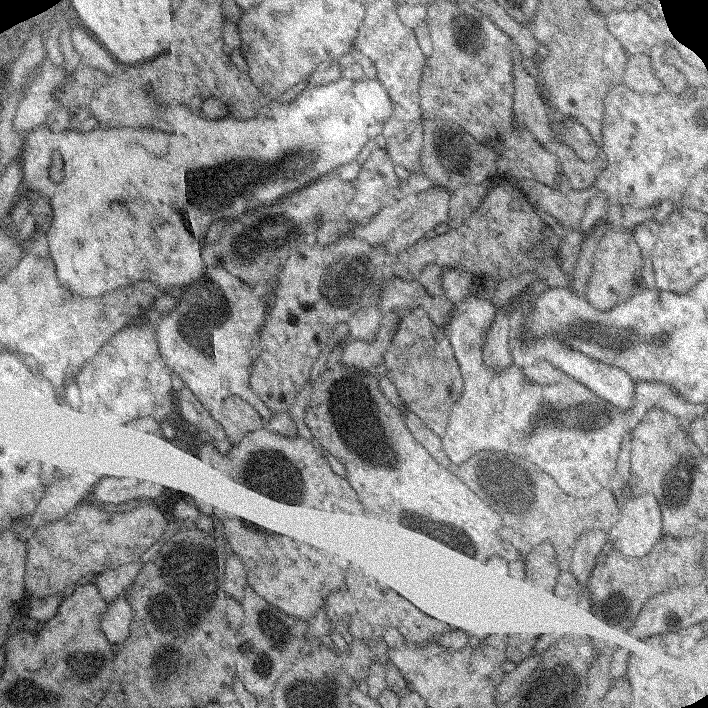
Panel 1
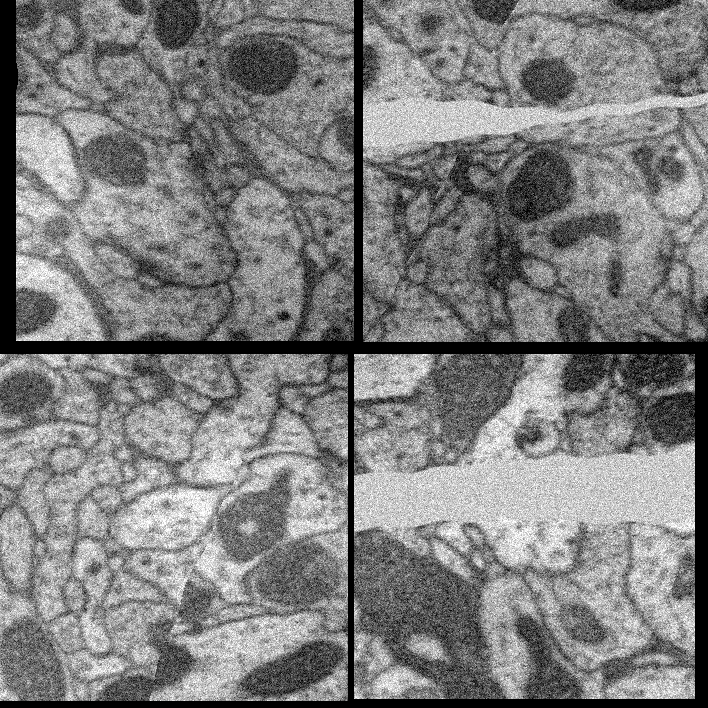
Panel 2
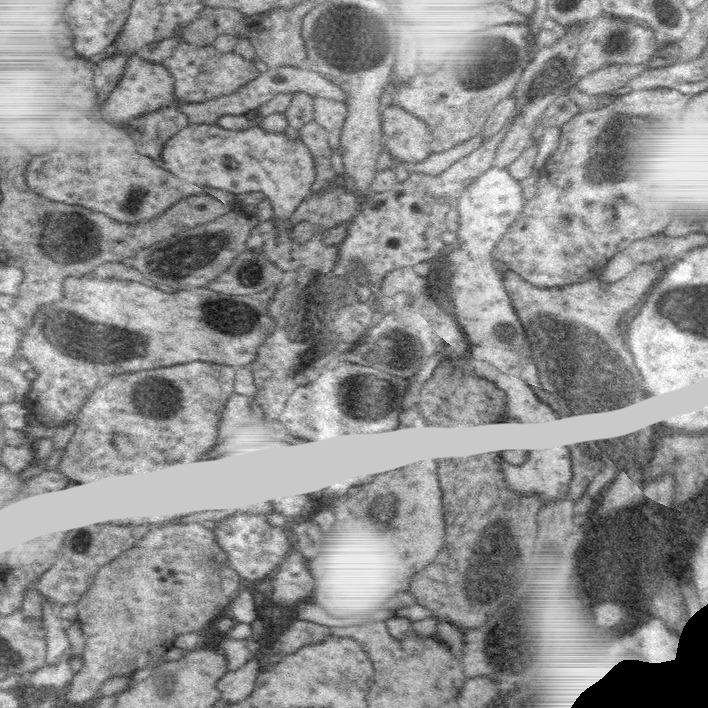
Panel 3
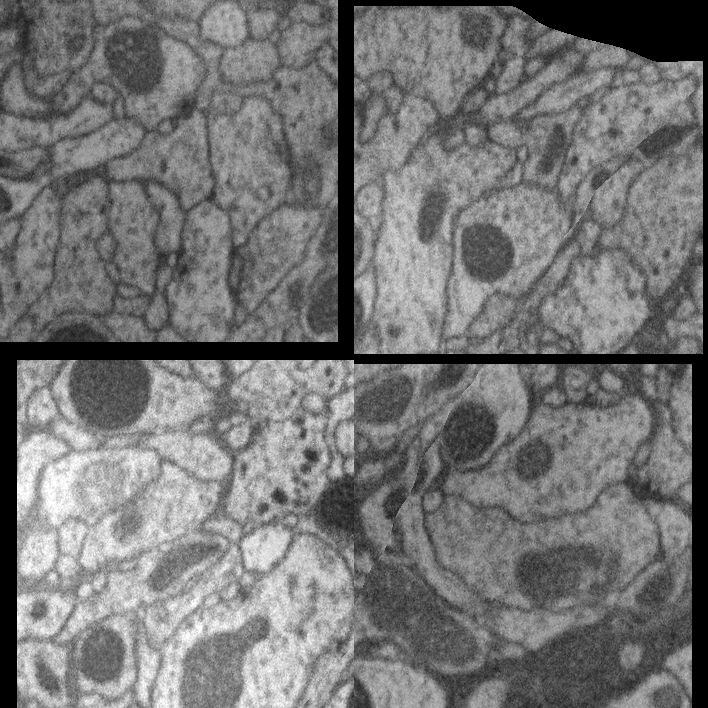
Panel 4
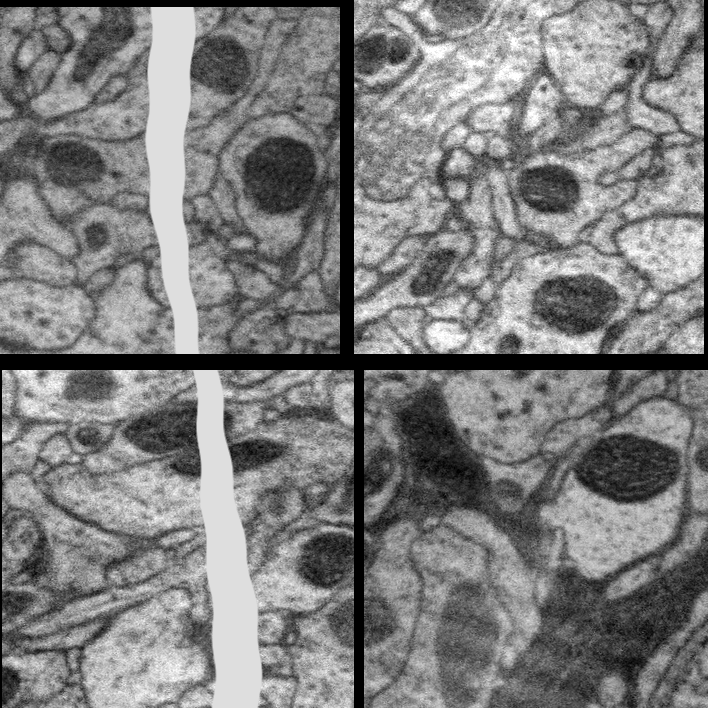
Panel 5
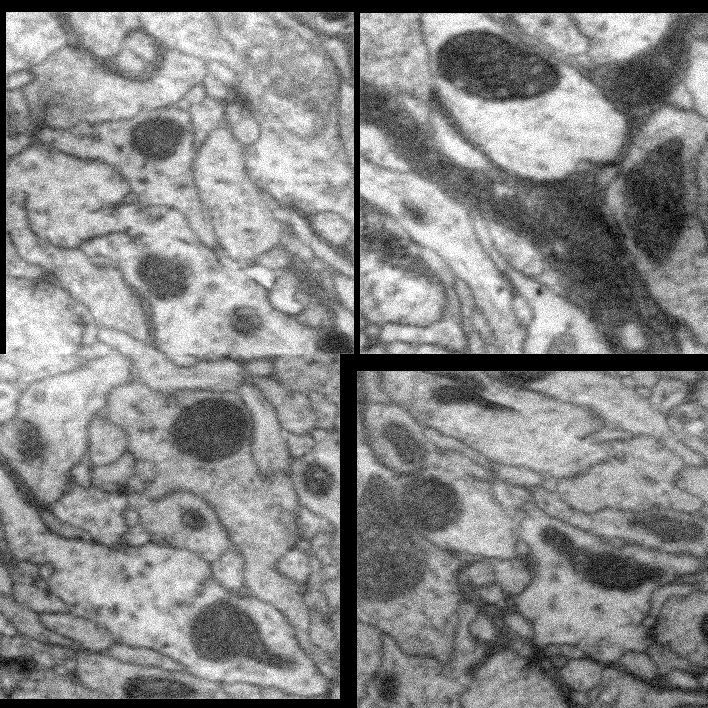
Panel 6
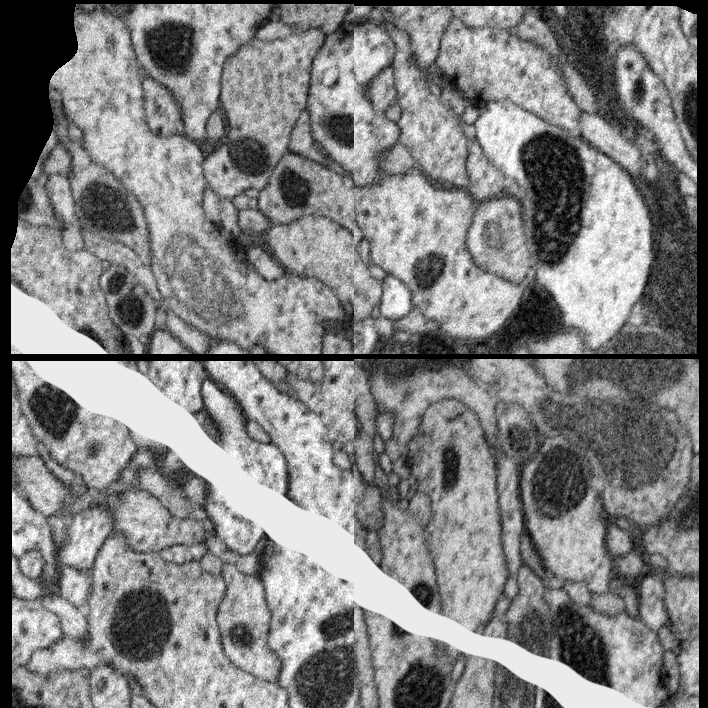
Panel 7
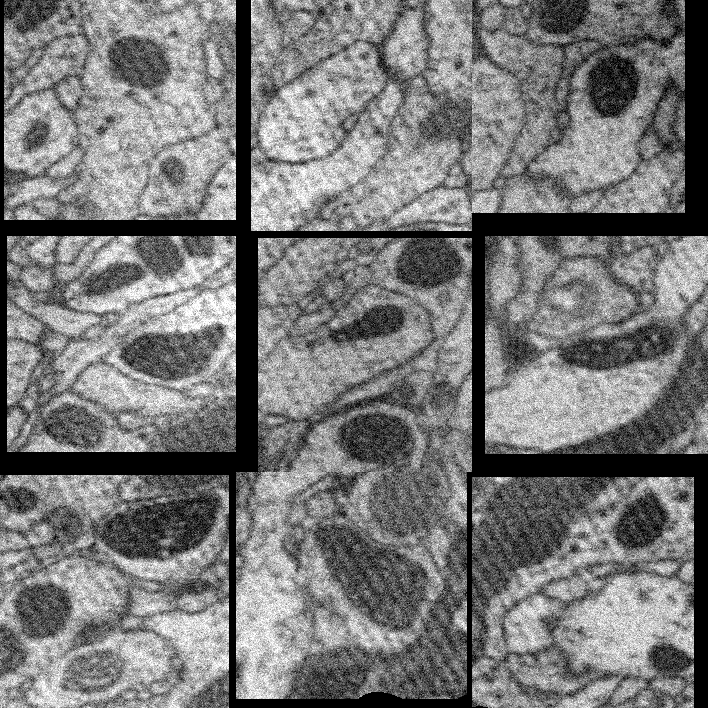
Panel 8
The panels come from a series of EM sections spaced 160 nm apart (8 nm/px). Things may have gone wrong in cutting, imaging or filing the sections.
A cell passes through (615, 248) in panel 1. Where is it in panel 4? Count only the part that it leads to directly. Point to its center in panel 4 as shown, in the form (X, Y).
(131, 220)

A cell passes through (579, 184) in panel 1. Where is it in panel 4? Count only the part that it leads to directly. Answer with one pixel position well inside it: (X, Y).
(81, 285)

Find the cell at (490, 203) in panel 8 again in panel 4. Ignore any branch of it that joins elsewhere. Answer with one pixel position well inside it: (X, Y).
(261, 550)

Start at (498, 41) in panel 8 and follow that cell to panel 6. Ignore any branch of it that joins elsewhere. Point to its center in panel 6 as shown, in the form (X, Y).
(153, 151)

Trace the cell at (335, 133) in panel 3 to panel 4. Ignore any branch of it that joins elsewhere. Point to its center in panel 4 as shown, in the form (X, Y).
(131, 331)

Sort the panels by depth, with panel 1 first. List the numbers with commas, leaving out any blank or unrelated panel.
1, 2, 3, 4, 5, 6, 7, 8

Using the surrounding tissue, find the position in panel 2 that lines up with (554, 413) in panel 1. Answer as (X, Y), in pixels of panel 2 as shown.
(248, 488)

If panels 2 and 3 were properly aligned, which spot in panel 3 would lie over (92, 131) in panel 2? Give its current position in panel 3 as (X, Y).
(673, 99)

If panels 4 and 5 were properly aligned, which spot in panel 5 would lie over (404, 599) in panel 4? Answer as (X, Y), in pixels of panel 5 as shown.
(533, 506)

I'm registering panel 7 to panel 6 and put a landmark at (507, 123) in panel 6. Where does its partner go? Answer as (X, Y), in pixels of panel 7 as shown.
(603, 181)

